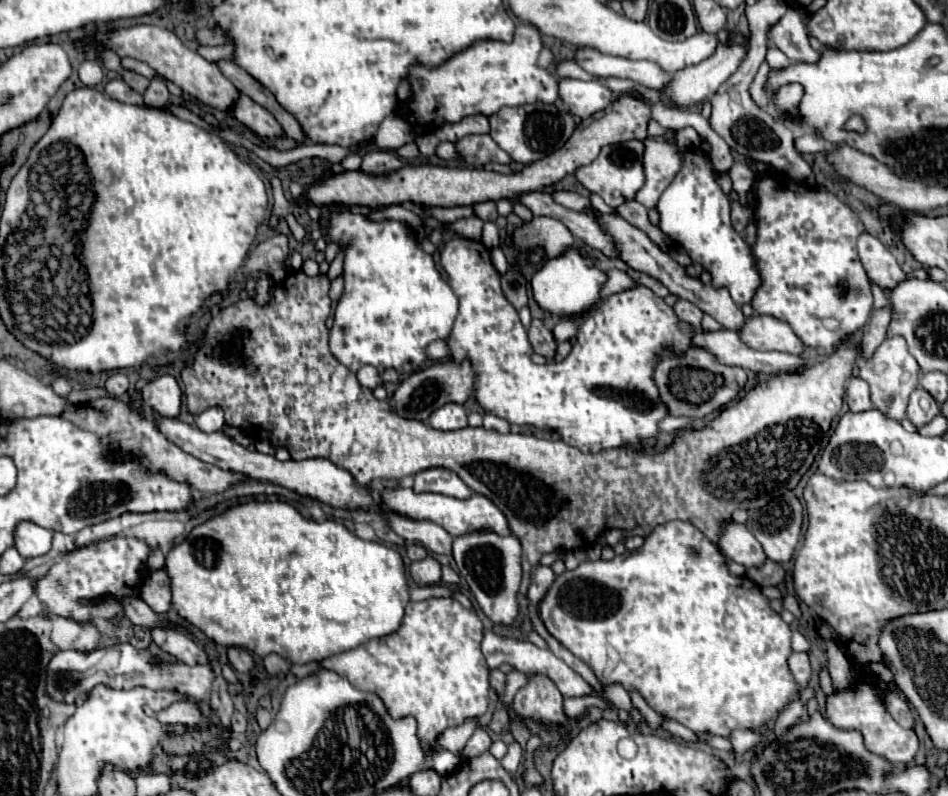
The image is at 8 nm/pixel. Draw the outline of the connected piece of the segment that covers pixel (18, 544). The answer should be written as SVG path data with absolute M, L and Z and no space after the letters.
M22 520L14 530L14 548L22 554L22 558L42 556L50 550L52 530L42 528L30 520Z

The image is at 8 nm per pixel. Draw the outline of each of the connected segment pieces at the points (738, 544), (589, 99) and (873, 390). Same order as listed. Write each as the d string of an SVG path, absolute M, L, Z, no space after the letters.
M734 520L724 524L718 546L726 554L726 558L730 558L738 564L744 564L746 568L760 566L766 560L762 544L754 538L754 534L748 530L748 526L738 524Z
M562 78L558 82L558 94L568 106L570 114L578 118L588 118L612 102L612 90L600 80Z
M892 336L886 338L874 354L862 362L860 368L860 378L870 384L870 394L872 394L872 404L874 408L882 410L896 422L906 418L906 406L908 406L908 396L912 390L918 386L918 376L920 376L920 366L916 358L908 352L906 340L902 336Z

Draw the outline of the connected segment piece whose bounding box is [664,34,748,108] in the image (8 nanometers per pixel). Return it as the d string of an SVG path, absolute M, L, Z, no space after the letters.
M730 34L730 38L726 42L718 42L716 46L716 52L702 60L700 64L694 64L694 66L688 66L684 70L678 70L672 80L666 84L664 88L664 94L676 104L676 106L696 106L696 104L702 104L706 102L736 70L738 66L744 62L748 54L748 38L740 36L740 34Z

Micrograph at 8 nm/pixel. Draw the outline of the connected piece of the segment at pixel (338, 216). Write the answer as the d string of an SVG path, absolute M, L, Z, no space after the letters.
M350 210L328 212L326 242L336 242L344 248L344 294L336 306L334 326L330 330L330 352L334 358L352 372L358 372L366 364L374 366L380 374L388 368L394 368L398 374L418 372L428 360L428 344L448 338L458 314L458 298L442 278L434 258L418 246L416 234L408 224L398 220L370 220Z

